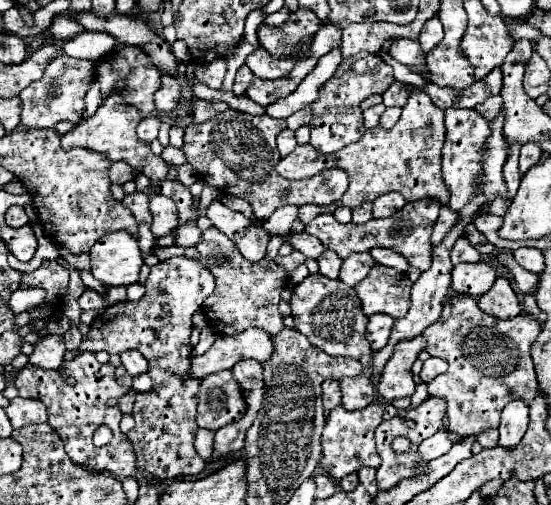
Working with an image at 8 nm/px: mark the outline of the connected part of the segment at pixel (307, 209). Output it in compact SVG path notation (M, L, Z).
M303 205L303 207L299 207L299 221L303 223L303 225L307 225L311 219L315 219L317 215L321 215L321 213L333 213L337 207L313 207L313 205Z

